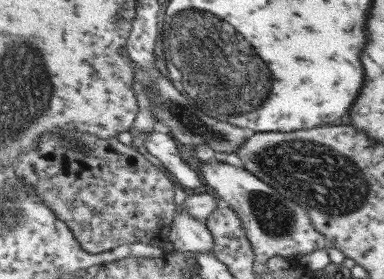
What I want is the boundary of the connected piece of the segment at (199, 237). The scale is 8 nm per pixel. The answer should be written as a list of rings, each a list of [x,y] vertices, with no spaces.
[[[176,180],[176,208],[175,224],[171,231],[171,242],[176,250],[186,251],[189,255],[213,254],[216,250],[216,237],[205,220],[198,220],[184,210],[186,199],[192,191],[181,185]]]

